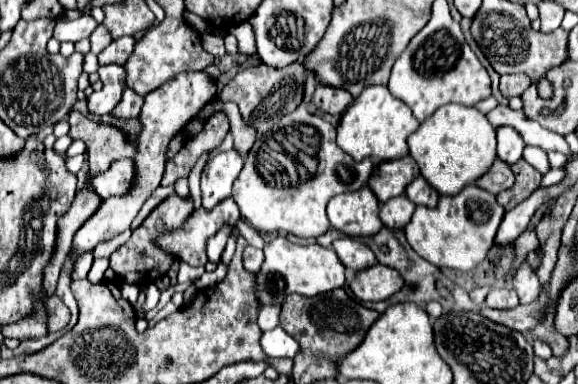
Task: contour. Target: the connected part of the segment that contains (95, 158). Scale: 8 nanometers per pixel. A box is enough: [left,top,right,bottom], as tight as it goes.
[68,111,136,179]

